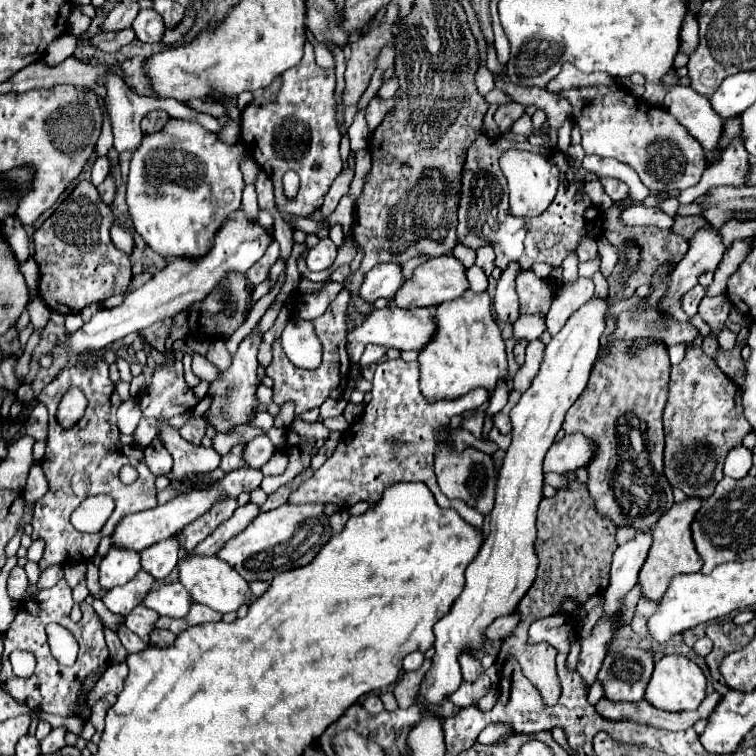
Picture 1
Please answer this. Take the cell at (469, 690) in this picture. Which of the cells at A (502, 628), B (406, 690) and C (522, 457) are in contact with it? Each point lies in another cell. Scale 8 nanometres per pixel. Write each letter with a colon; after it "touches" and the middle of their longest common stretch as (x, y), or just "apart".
A: apart
B: apart
C: touches (454, 690)

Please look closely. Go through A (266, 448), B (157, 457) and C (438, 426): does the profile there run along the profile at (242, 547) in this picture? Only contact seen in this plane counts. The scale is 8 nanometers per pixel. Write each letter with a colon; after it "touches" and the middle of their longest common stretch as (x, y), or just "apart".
A: apart
B: apart
C: touches (306, 502)

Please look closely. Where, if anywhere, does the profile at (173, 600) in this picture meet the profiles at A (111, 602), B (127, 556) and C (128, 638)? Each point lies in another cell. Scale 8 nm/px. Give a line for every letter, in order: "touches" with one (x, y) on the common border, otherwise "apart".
A: touches (145, 595)
B: apart
C: apart

